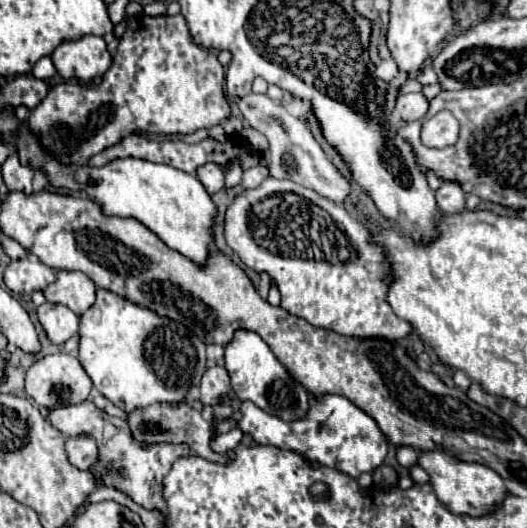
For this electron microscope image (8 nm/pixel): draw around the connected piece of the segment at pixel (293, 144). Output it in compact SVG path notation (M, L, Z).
M247 94L245 98L239 100L239 110L251 128L255 128L267 136L269 152L271 152L269 154L269 172L273 178L293 180L343 206L343 202L351 194L351 182L339 172L337 166L333 166L333 162L325 156L323 148L313 140L309 128L301 120L291 116L283 104L273 102L265 94Z

